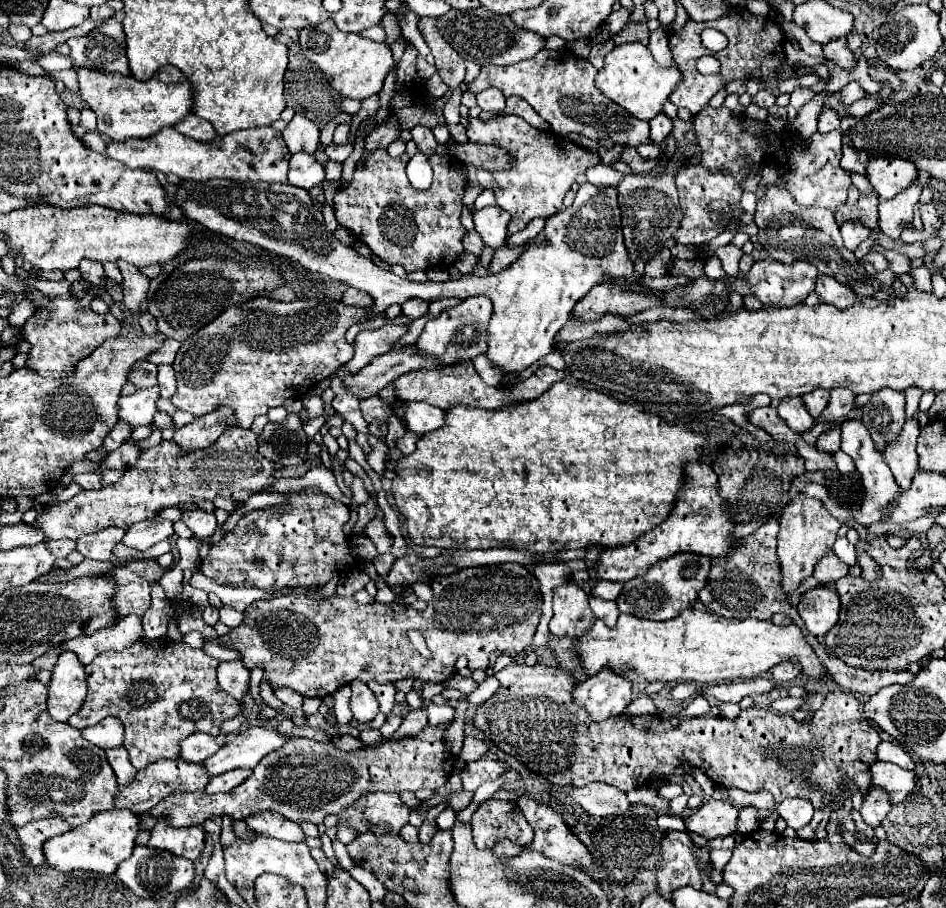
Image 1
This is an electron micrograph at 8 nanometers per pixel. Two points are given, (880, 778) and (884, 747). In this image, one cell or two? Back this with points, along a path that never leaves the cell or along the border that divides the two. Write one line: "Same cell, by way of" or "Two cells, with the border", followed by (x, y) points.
Two cells, with the border (877, 761), (893, 763), (897, 766), (900, 766), (901, 768), (913, 770)

